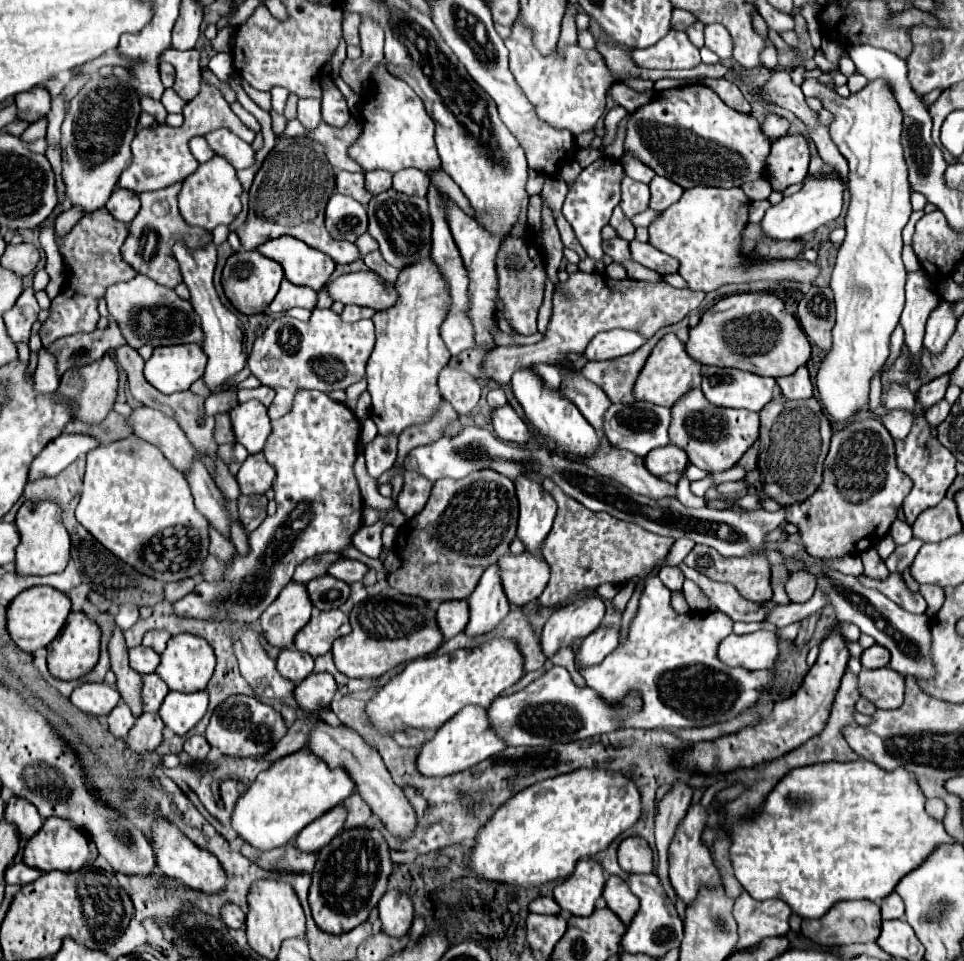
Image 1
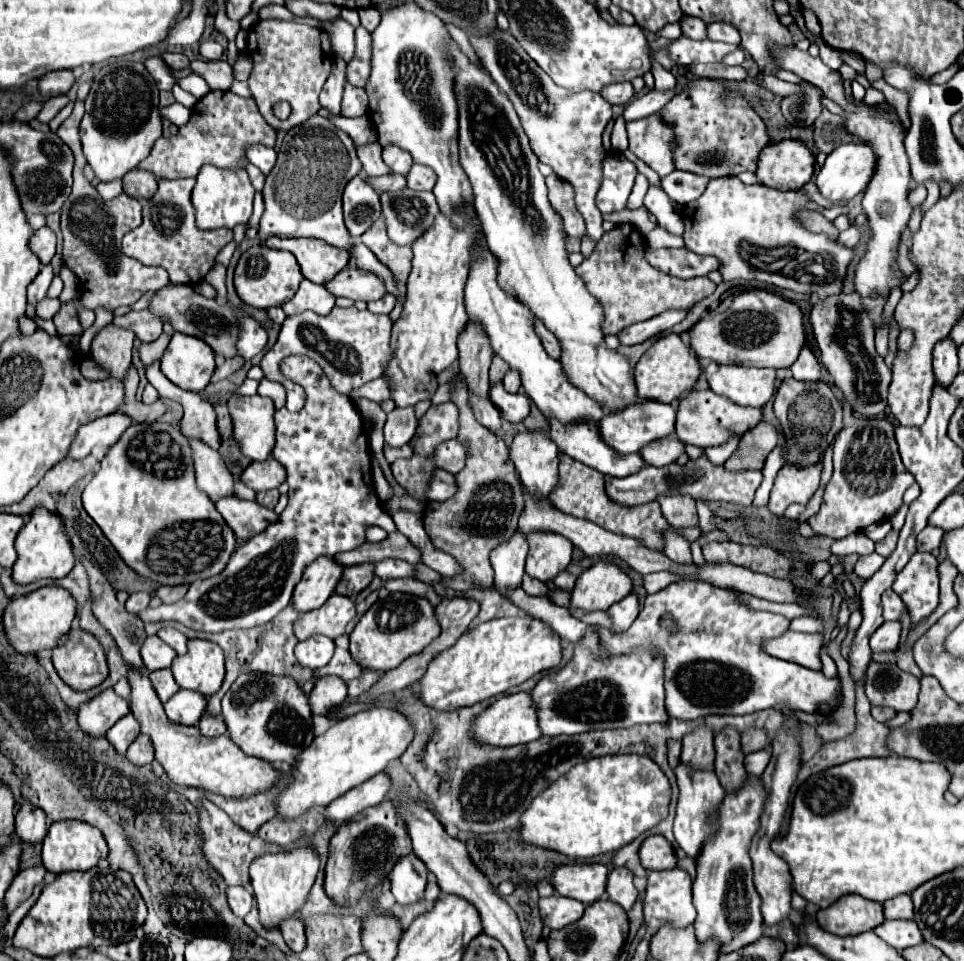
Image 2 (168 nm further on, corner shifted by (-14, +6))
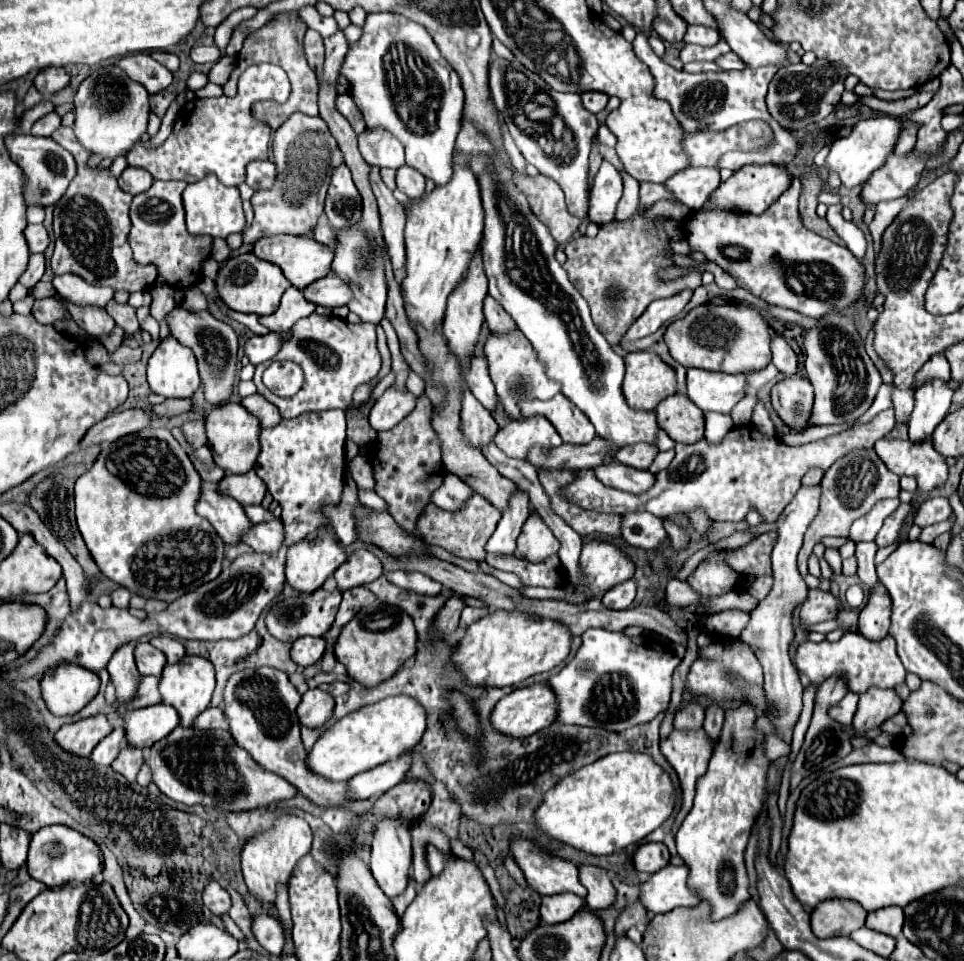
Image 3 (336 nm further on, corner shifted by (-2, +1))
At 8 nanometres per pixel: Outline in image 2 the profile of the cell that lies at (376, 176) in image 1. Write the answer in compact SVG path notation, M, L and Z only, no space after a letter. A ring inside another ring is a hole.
M384 148L382 150L382 160L390 168L392 174L406 176L410 172L410 166L412 166L412 158L402 148Z

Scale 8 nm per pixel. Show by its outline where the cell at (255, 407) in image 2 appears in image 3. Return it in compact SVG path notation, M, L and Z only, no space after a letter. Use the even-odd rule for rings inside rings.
M240 403L220 405L212 409L212 413L206 417L206 437L208 437L206 445L212 451L214 463L220 469L224 469L226 475L238 475L238 473L242 475L254 467L260 451L258 435L260 435L260 423Z

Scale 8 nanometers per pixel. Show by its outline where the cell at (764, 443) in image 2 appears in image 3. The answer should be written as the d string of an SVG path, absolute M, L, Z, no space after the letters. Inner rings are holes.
M758 401L756 407L754 407L752 423L760 429L760 433L764 433L764 435L768 435L768 437L774 437L774 435L776 435L776 433L774 433L774 423L772 423L772 419L770 419L770 413L766 411L766 407L764 407L762 401Z

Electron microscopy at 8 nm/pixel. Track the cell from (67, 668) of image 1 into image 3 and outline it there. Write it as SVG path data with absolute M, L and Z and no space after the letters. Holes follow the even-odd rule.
M60 665L56 673L46 673L40 681L46 707L58 715L74 715L86 707L98 693L100 679L88 669L76 665Z

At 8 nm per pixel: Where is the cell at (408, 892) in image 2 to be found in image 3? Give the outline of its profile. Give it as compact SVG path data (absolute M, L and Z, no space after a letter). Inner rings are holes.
M380 819L372 837L372 875L380 889L392 899L408 885L412 865L412 845L408 827L400 819Z

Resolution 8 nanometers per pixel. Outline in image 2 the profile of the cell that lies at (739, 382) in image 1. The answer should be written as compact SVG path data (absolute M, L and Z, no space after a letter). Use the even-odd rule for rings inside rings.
M710 362L704 370L710 388L740 406L762 408L776 392L776 370L748 366L720 366Z

